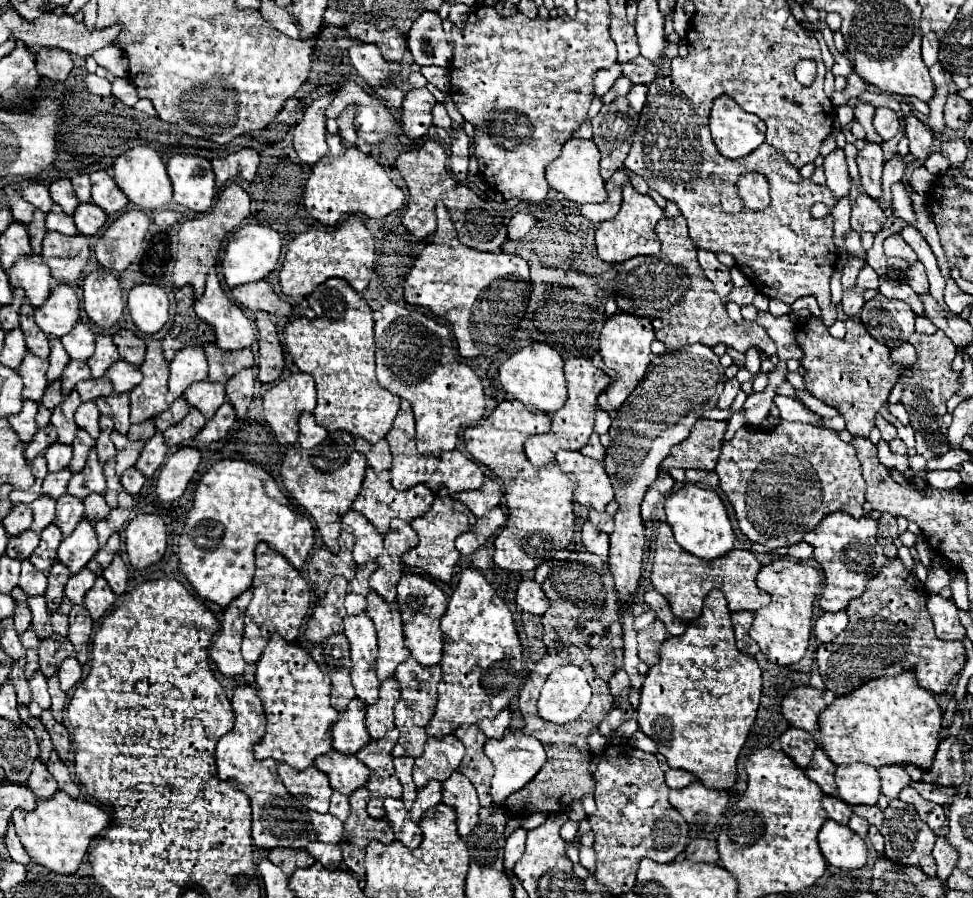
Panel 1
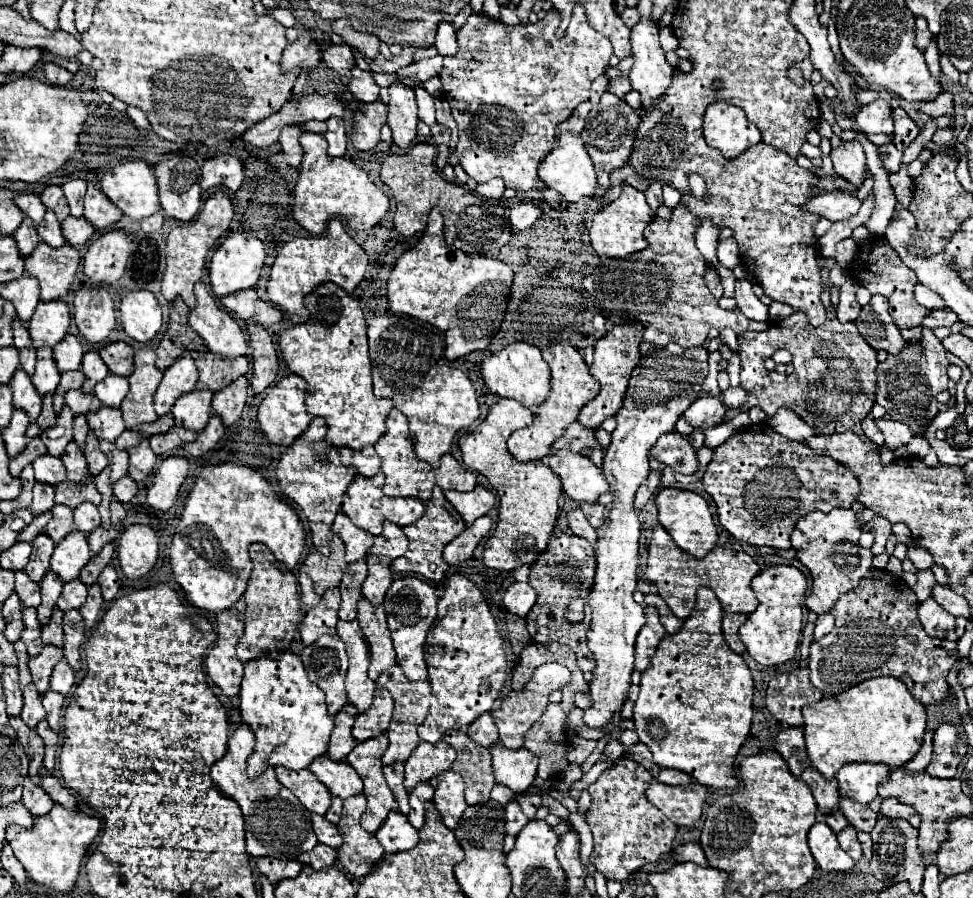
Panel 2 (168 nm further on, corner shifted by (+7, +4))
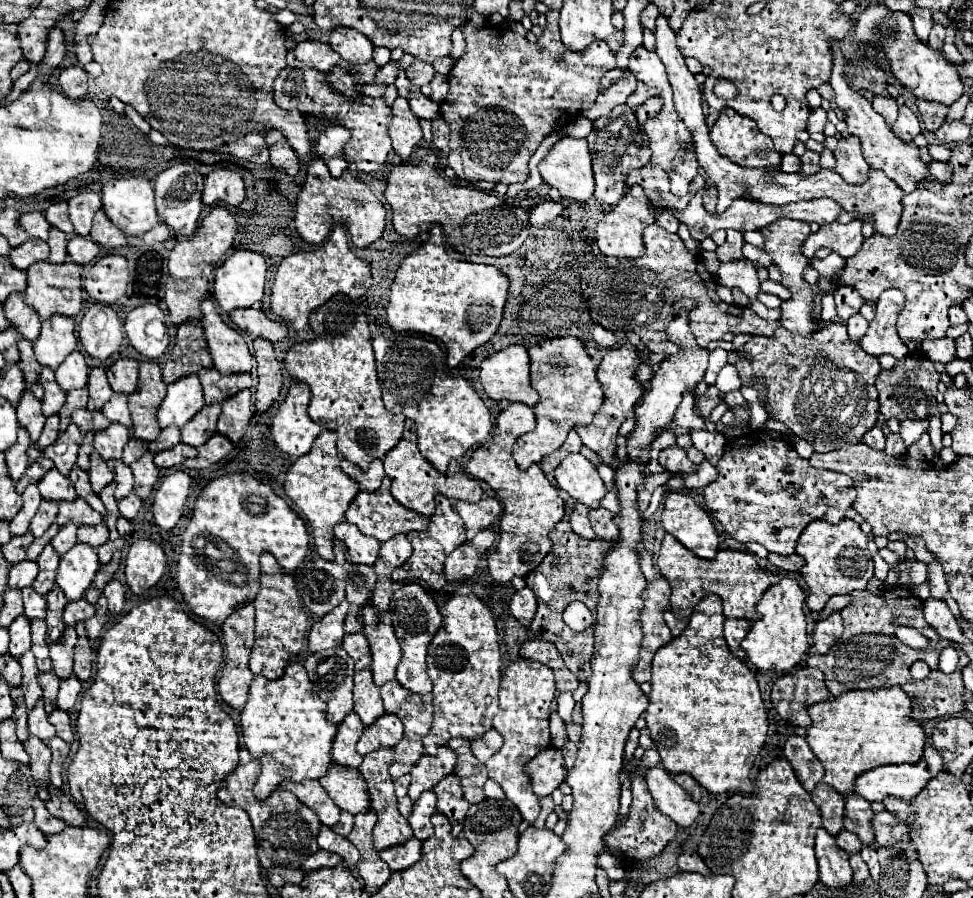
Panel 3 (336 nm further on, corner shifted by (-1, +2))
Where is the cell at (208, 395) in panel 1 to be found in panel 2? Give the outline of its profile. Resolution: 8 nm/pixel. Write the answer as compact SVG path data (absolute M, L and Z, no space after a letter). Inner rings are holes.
M191 391L173 405L173 417L177 427L185 427L191 431L203 431L207 421L211 419L211 391Z

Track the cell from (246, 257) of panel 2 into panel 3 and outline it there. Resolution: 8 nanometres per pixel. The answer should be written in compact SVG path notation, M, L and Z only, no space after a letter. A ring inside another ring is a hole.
M237 249L215 273L215 299L225 313L237 307L251 307L263 299L267 261L263 255Z

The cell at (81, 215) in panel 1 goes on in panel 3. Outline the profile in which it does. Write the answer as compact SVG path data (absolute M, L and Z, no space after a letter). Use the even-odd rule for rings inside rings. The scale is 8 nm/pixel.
M73 235L67 243L67 253L71 255L71 259L79 265L87 265L91 263L97 255L99 255L99 243L95 243L93 239L89 237L83 237L83 235Z

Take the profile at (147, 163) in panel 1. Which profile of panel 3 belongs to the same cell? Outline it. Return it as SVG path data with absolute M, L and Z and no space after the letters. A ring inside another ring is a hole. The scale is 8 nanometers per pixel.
M127 177L103 185L103 211L127 235L143 235L159 223L155 191L145 177Z

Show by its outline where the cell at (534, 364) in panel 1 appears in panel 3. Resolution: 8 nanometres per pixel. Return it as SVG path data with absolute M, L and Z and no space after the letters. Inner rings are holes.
M523 345L489 355L481 365L481 379L485 393L495 401L519 401L529 407L539 403L539 393L531 385L531 359Z

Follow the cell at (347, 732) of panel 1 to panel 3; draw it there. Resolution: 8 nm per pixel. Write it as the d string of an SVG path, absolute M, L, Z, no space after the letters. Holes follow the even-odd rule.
M355 711L347 713L347 717L343 719L343 723L337 729L333 749L331 749L331 757L335 763L347 765L347 767L359 767L363 757L355 751L355 745L361 737L363 729L365 729L365 725L359 719L359 715Z

